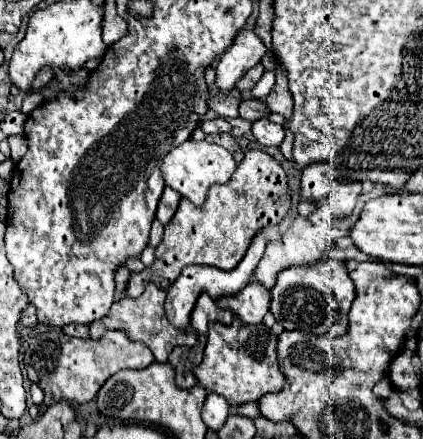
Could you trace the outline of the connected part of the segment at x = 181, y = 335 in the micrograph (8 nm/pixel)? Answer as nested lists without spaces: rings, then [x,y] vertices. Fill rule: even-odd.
[[[149,283],[147,289],[137,297],[137,299],[129,299],[129,297],[123,297],[119,301],[115,301],[109,309],[109,313],[99,319],[99,321],[93,321],[89,325],[91,329],[91,339],[101,339],[103,333],[107,333],[109,329],[123,329],[129,333],[131,339],[135,341],[143,341],[155,355],[155,359],[159,363],[167,361],[169,353],[173,347],[177,345],[193,345],[197,341],[197,333],[195,331],[189,331],[189,329],[179,329],[179,327],[173,327],[169,321],[167,321],[167,315],[165,315],[165,309],[163,309],[163,303],[165,303],[165,291],[159,289],[155,283]]]

